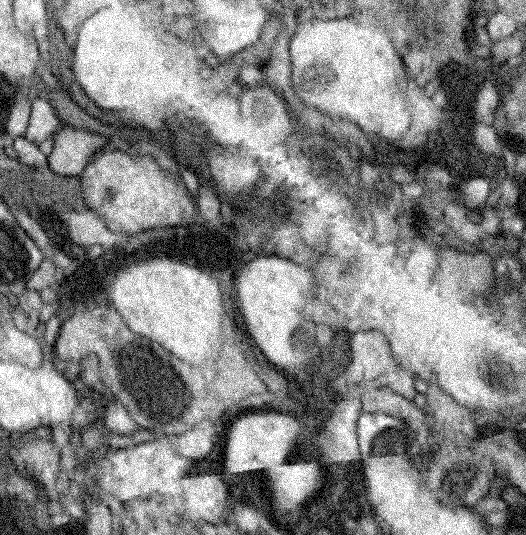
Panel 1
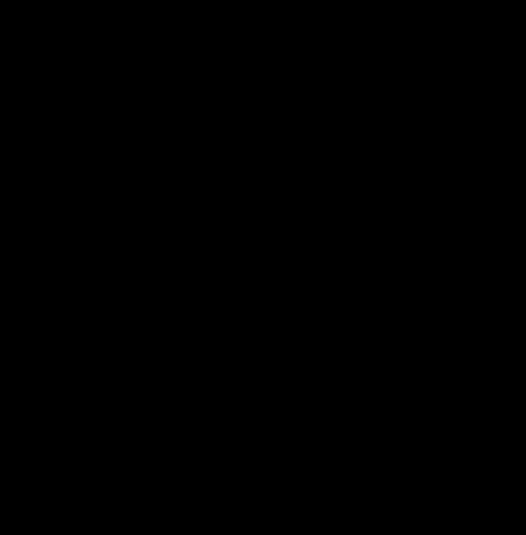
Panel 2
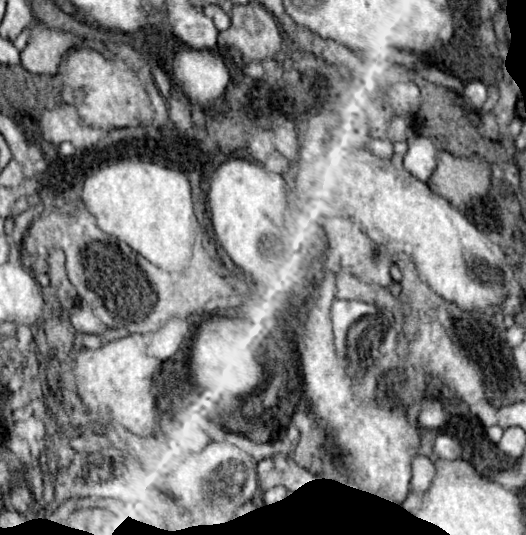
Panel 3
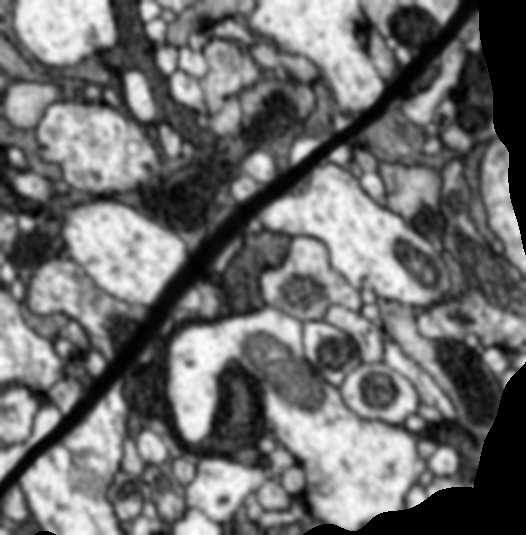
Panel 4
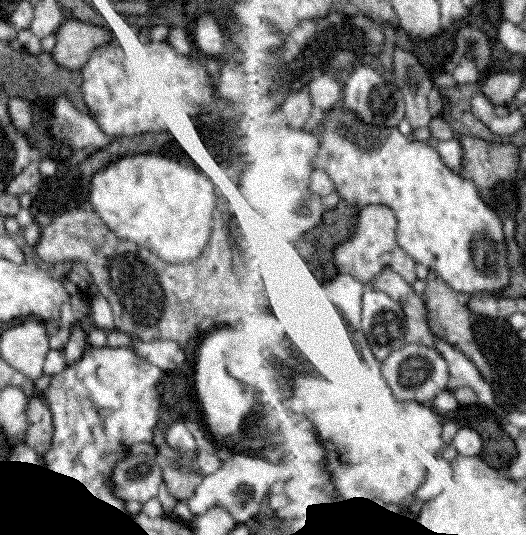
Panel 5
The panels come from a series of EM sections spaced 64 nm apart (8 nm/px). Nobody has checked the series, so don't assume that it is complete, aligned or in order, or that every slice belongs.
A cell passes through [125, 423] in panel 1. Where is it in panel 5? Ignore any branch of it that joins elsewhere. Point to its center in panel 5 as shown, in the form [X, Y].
[103, 317]

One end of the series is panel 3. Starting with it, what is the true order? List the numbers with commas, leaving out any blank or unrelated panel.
3, 1, 5, 4

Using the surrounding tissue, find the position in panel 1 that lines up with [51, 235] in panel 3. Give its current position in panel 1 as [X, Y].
[84, 338]

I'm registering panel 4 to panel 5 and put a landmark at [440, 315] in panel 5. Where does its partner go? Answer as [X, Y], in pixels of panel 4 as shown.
[395, 336]

